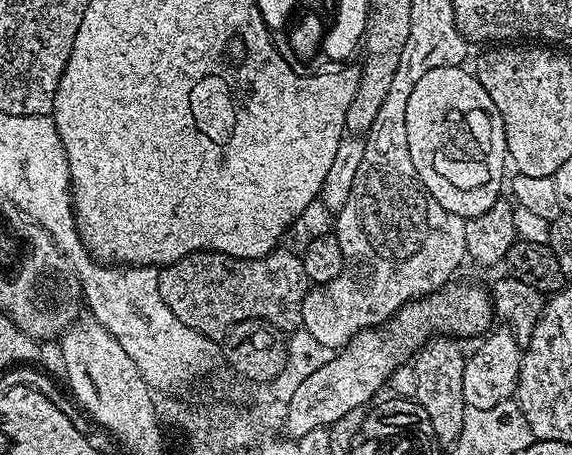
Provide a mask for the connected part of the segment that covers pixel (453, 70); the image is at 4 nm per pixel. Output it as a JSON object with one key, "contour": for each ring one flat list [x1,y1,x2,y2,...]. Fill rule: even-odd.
{"contour":[[450,65,431,69,431,73,419,77,419,81,415,81,415,89,411,89,411,97,407,100,407,117,405,118,407,149,419,181,425,186,427,193,431,197,435,197,435,201,439,201,439,205,443,205,443,209,447,209,447,213,455,213,463,220,479,217,479,213,487,213,487,209,491,209,491,205,495,205,495,201,502,198,501,182,505,179,505,163,507,167,503,117,499,117,499,109,495,109,495,101,491,101,491,97,487,97,487,89,483,89,483,85,479,85,476,74,472,70,464,71,465,69,461,65]]}

